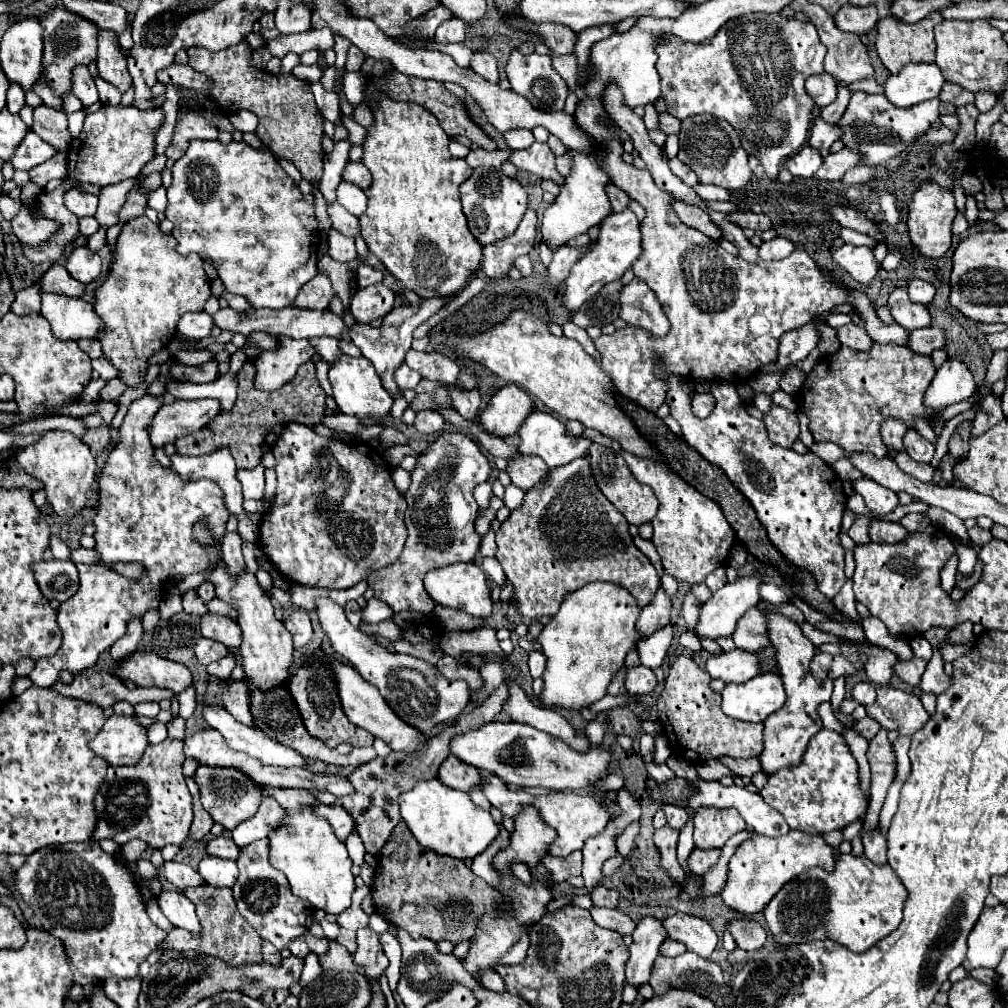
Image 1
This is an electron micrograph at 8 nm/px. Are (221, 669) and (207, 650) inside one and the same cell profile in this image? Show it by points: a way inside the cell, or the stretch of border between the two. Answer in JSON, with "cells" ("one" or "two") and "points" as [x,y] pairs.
{"cells":"two","points":[[206,666],[210,665],[210,663],[226,658],[227,654],[229,654],[230,651]]}

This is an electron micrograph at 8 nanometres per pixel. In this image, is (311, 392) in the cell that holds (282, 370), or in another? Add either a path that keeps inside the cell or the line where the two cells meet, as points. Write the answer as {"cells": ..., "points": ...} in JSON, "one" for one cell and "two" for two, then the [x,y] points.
{"cells":"two","points":[[254,360],[257,371],[255,386],[265,392],[281,389],[288,381],[293,380],[298,369],[306,361],[312,360]]}

